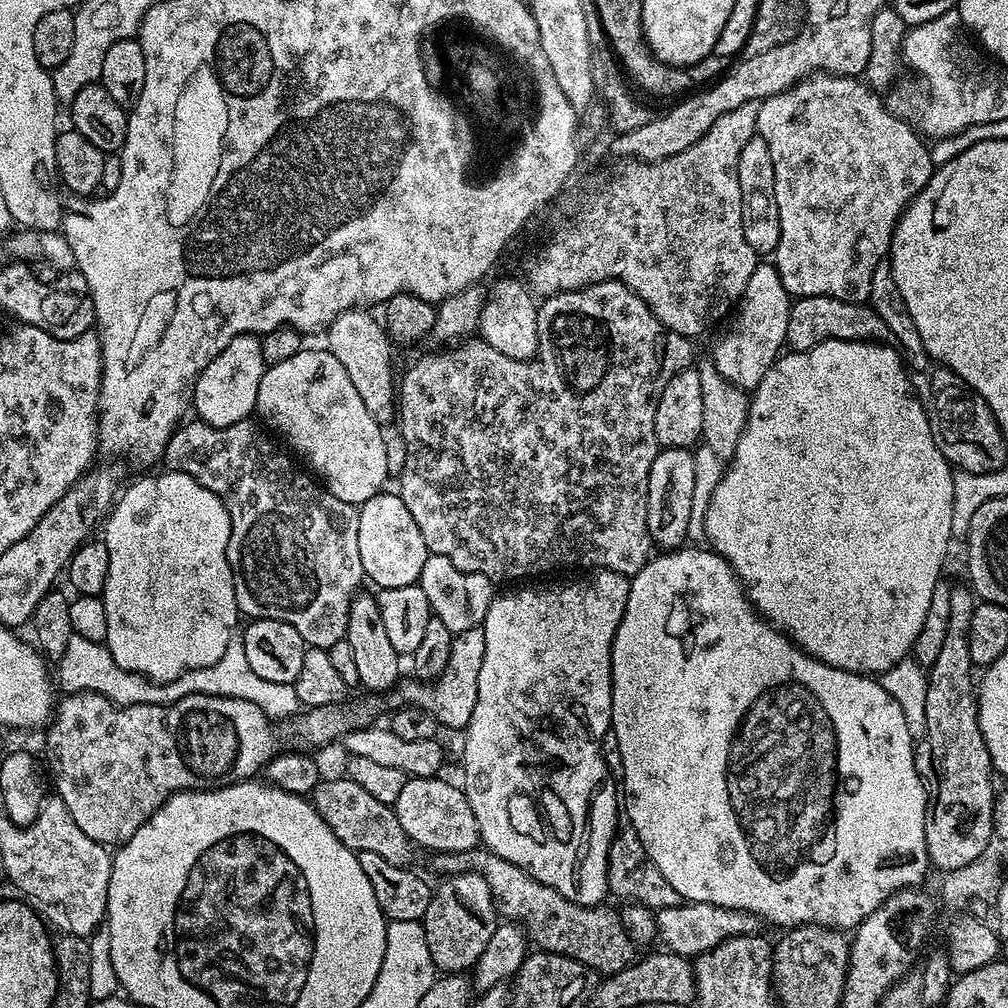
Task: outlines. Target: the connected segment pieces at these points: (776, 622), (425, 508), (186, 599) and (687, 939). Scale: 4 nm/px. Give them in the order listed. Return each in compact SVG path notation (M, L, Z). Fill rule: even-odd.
M830 340L814 346L808 352L788 350L777 358L770 366L770 370L766 370L762 382L758 382L758 386L751 393L748 402L748 421L744 427L744 433L742 438L738 438L738 446L734 450L732 459L727 461L726 467L723 469L721 481L718 482L717 489L714 490L709 502L709 508L706 510L704 524L704 535L711 551L718 553L735 570L736 577L740 579L741 584L746 589L748 601L751 602L753 608L763 619L767 620L773 628L778 628L781 632L787 634L793 644L803 648L814 659L829 664L831 668L841 668L847 672L861 674L879 674L890 670L898 661L905 659L911 653L914 642L922 630L922 622L926 622L926 610L930 610L930 598L934 598L934 586L942 578L943 572L940 571L944 568L944 555L948 552L948 543L953 543L954 540L952 534L952 519L954 518L954 506L952 505L954 502L954 482L952 481L952 474L954 469L942 454L942 450L934 442L934 434L930 434L930 422L928 421L925 405L920 405L912 397L912 384L908 381L907 374L904 373L904 368L906 369L905 361L894 348L892 350L887 347L890 346L884 342Z
M603 280L597 284L587 284L585 288L579 288L573 292L559 292L553 296L541 299L537 310L537 350L536 355L531 360L515 360L507 357L506 354L499 353L497 349L488 345L484 339L468 338L463 342L457 343L455 346L448 346L445 352L436 352L433 356L424 356L417 364L412 364L401 375L398 380L398 424L400 420L400 436L404 439L404 465L400 468L400 488L398 494L402 498L402 502L406 502L406 510L410 510L410 514L414 514L414 522L418 525L419 532L426 542L429 553L434 556L445 556L450 558L450 562L454 562L454 566L458 566L458 570L466 570L474 574L486 574L486 578L490 578L493 582L500 580L516 580L512 582L520 582L523 576L536 576L539 572L552 572L559 564L589 564L589 569L603 570L605 572L617 572L629 578L638 575L650 559L650 553L653 551L654 545L650 534L648 533L648 483L650 482L650 466L654 466L654 458L658 451L656 435L654 434L654 410L658 410L658 398L662 398L662 390L666 390L666 382L670 382L670 378L674 378L676 372L689 367L692 361L692 344L693 341L686 336L680 336L676 332L665 328L662 322L658 322L658 318L646 306L646 302L642 302L642 298L638 298L638 294L634 294L621 282L621 280ZM548 314L552 314L552 318L556 318L556 322L548 322Z
M167 470L161 472L161 476L144 476L141 480L134 481L125 492L123 489L107 513L106 519L108 521L104 524L102 539L106 550L110 554L110 570L108 571L102 599L106 606L106 626L108 630L106 647L114 658L114 662L122 670L135 672L137 676L143 676L149 682L169 684L172 680L177 680L184 672L193 672L199 668L214 666L214 662L218 662L222 658L222 654L226 654L226 646L230 646L230 642L237 635L236 623L242 620L242 613L239 606L236 605L234 578L228 561L230 514L226 510L222 498L218 498L218 494L214 494L202 482L190 478L190 474L169 472Z
M684 902L678 907L666 907L656 912L657 937L667 951L685 958L695 958L734 936L755 935L761 928L760 918L752 912L714 906L710 903Z

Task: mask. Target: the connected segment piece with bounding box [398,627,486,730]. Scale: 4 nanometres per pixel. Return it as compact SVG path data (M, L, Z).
M483 627L471 628L453 635L452 649L444 671L431 682L413 678L409 684L401 683L398 693L405 705L426 710L436 719L437 725L467 729L470 714L474 714L474 702L478 702L478 674L482 670L482 658L486 658L486 638Z

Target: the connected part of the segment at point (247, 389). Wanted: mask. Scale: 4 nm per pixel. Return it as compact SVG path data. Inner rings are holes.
M259 335L239 336L231 340L226 350L222 350L196 380L196 389L192 391L195 415L211 428L225 428L249 419L256 411L258 382L262 382L265 367Z

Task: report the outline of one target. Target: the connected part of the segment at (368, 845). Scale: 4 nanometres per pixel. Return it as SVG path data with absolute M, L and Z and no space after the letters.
M341 778L341 780L325 779L312 791L310 802L316 812L330 826L334 838L342 842L357 854L369 852L386 858L386 862L394 862L394 866L405 867L412 856L414 846L409 840L406 830L402 830L402 822L398 822L393 805L378 802L367 790L362 790L358 782Z

